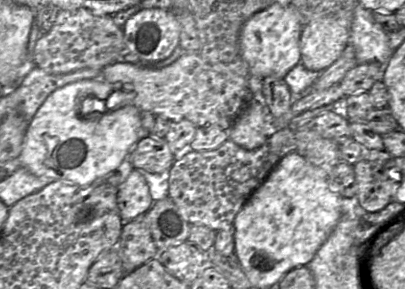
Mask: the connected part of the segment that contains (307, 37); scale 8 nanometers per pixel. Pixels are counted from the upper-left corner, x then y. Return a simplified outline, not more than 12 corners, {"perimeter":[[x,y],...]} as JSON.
{"perimeter":[[333,16],[302,29],[301,63],[324,71],[349,44]]}

